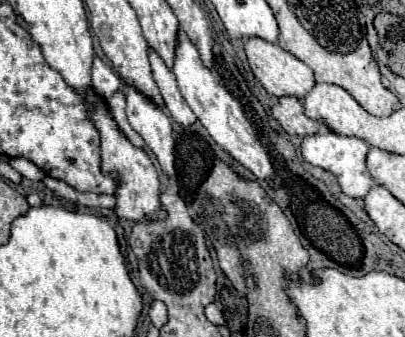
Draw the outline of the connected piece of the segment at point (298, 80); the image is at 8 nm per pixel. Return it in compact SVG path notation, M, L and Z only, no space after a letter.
M250 37L244 41L244 51L250 63L250 69L254 73L254 77L262 83L262 87L274 95L274 97L284 97L284 95L294 95L298 99L302 99L312 87L314 87L314 73L312 69L302 63L300 59L296 59L292 53L284 51L280 45L276 43L268 43L260 37Z

